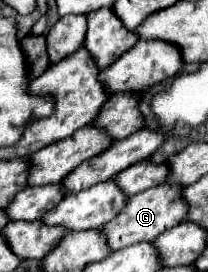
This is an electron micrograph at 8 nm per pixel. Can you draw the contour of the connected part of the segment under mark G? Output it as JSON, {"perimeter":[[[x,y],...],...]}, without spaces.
{"perimeter":[[[159,184],[155,188],[129,196],[123,210],[101,228],[101,232],[107,238],[107,246],[115,252],[119,248],[125,248],[125,246],[137,244],[137,242],[153,242],[159,234],[163,234],[165,230],[183,222],[183,218],[187,214],[187,204],[179,198],[179,188],[181,186]]]}

